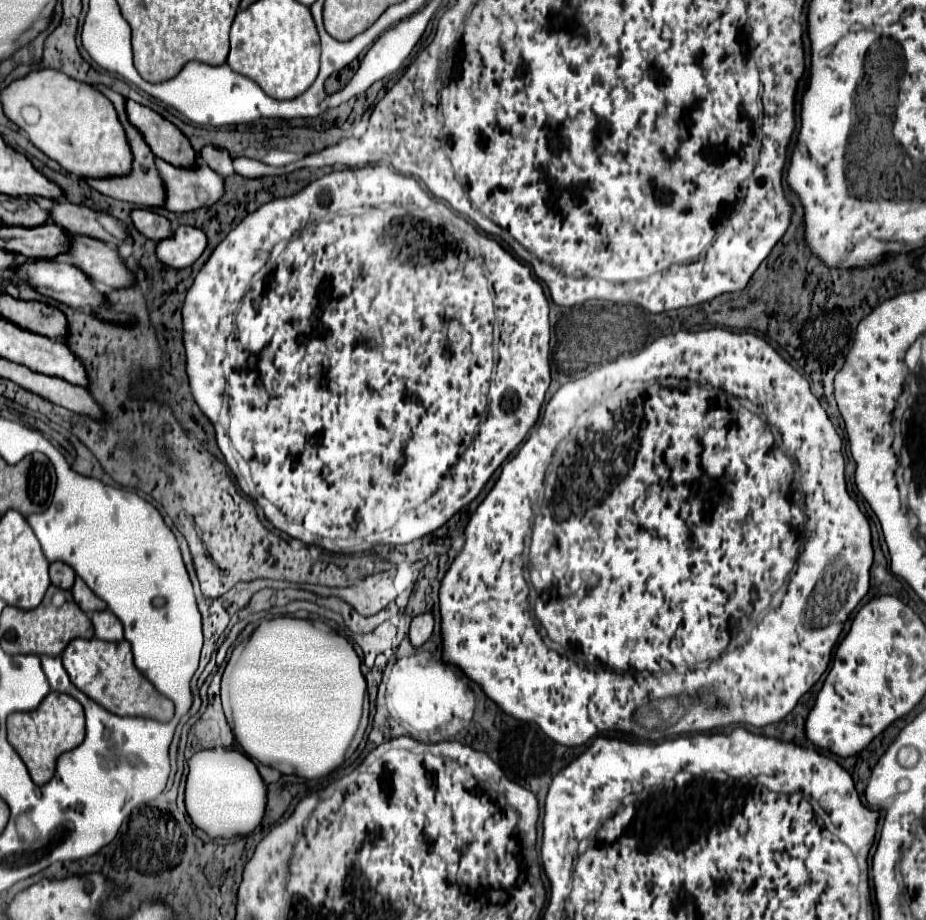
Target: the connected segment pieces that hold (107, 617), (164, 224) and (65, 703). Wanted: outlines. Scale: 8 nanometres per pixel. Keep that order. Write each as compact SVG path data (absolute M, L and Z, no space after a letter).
M101 610L91 614L91 622L95 626L95 636L99 640L109 640L109 642L119 642L123 640L123 624L111 610Z
M137 208L131 212L131 220L135 224L135 228L147 236L149 240L153 242L159 242L159 240L165 240L165 238L171 238L173 236L173 228L171 228L171 222L153 212L153 210L143 210L143 208Z
M49 692L33 712L15 712L7 718L7 740L25 762L37 786L47 784L55 774L55 762L63 752L77 748L85 738L83 706L67 694Z

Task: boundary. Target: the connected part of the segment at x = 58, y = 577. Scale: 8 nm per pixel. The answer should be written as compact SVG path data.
M53 562L49 566L49 576L55 586L65 588L65 590L71 590L71 586L75 582L75 570L71 566L67 566L65 562Z

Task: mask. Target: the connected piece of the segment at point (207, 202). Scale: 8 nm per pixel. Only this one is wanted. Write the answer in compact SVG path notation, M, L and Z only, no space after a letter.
M157 158L157 168L165 182L165 208L169 212L191 212L203 206L213 206L225 194L223 176L213 172L203 160L197 162L195 170L185 170Z

